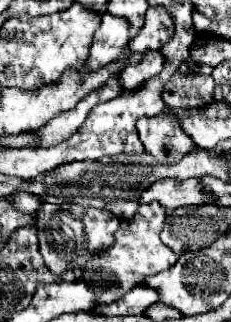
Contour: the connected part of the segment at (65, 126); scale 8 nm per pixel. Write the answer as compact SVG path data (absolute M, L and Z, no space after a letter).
M118 78L116 80L108 80L108 84L104 84L104 88L100 88L100 92L90 92L88 96L84 96L84 100L80 100L80 104L74 110L66 110L56 114L48 124L44 124L38 130L30 130L30 134L34 134L38 138L36 146L56 146L64 140L68 140L72 136L72 132L76 132L80 128L80 124L84 122L86 114L98 104L98 102L106 102L110 98L120 96L120 86L118 86Z

